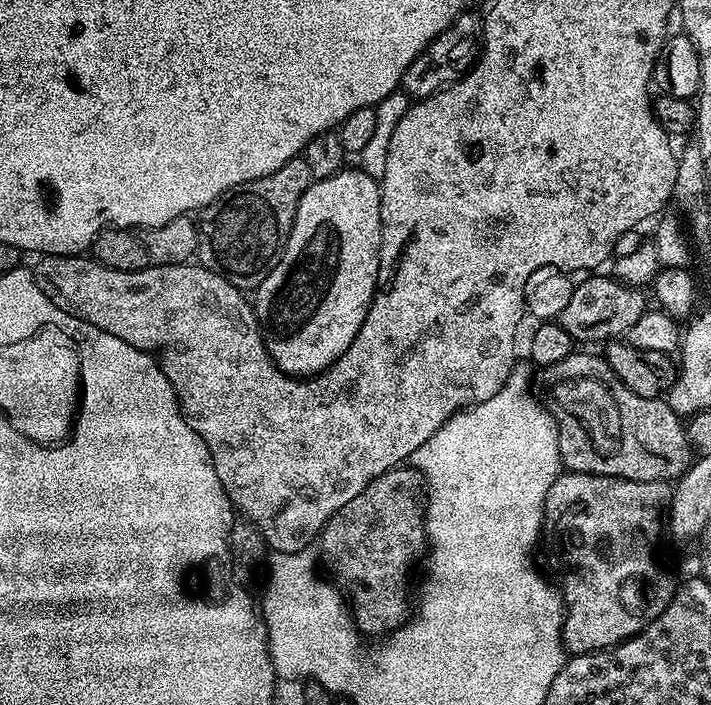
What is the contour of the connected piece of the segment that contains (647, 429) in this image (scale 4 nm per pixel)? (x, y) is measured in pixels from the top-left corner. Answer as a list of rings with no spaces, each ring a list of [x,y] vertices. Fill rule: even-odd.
[[[573,351],[572,355],[562,358],[562,362],[541,368],[534,376],[538,399],[552,416],[556,423],[556,433],[560,436],[558,446],[561,465],[569,472],[613,476],[619,480],[679,480],[694,463],[694,449],[688,443],[688,434],[681,417],[670,410],[667,399],[639,397],[615,376],[603,355],[591,356],[588,352],[591,351]]]

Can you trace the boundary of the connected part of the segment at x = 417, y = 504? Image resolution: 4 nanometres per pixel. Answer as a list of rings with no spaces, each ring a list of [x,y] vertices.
[[[391,468],[386,474],[374,478],[370,486],[366,486],[366,490],[358,494],[358,498],[350,498],[350,502],[346,502],[346,506],[342,506],[342,510],[338,510],[328,521],[322,533],[323,559],[332,563],[335,583],[350,601],[352,619],[365,637],[391,634],[410,619],[408,591],[412,588],[412,571],[419,560],[421,563],[429,547],[428,535],[424,529],[426,504],[422,497],[425,492],[424,477],[415,468]]]

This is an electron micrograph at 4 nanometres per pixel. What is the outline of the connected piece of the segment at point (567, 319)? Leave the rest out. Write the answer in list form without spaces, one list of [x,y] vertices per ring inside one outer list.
[[[588,274],[583,277],[584,280],[575,285],[572,290],[570,303],[566,310],[558,317],[558,322],[566,334],[570,334],[573,342],[582,343],[584,346],[592,346],[595,340],[601,342],[611,341],[613,338],[623,337],[638,318],[646,310],[644,304],[644,292],[639,287],[632,287],[613,278],[611,275],[596,276],[600,274]]]

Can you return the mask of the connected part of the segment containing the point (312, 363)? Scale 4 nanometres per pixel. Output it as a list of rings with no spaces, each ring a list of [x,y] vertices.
[[[348,166],[343,170],[335,172],[330,178],[313,180],[311,186],[302,194],[300,205],[294,218],[294,226],[290,230],[287,242],[284,243],[284,251],[280,253],[271,270],[266,274],[260,287],[254,292],[254,307],[256,310],[256,321],[260,323],[260,331],[264,333],[264,345],[268,351],[268,357],[272,359],[288,376],[297,378],[311,378],[319,376],[330,365],[343,354],[354,342],[358,330],[368,313],[368,307],[372,305],[372,295],[376,292],[378,282],[378,270],[380,269],[380,185],[370,174],[361,172],[359,167]]]

